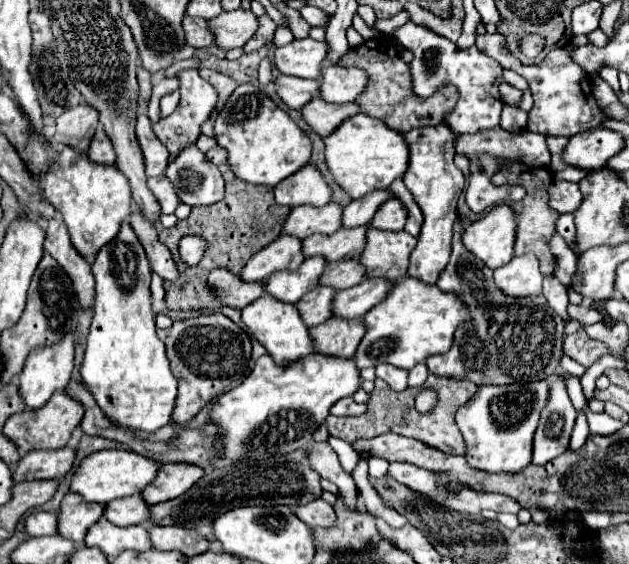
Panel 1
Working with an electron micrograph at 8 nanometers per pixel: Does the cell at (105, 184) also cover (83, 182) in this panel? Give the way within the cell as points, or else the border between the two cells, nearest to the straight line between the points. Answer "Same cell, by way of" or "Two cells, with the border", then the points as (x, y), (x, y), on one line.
Same cell, by way of (84, 184)

